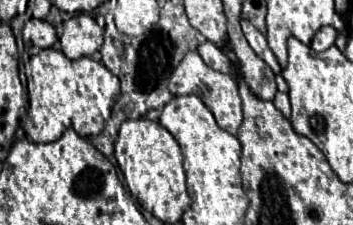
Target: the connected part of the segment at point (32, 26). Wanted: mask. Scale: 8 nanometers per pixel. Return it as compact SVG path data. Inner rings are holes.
M31 19L23 27L22 38L26 46L49 49L57 43L57 31L46 20Z

